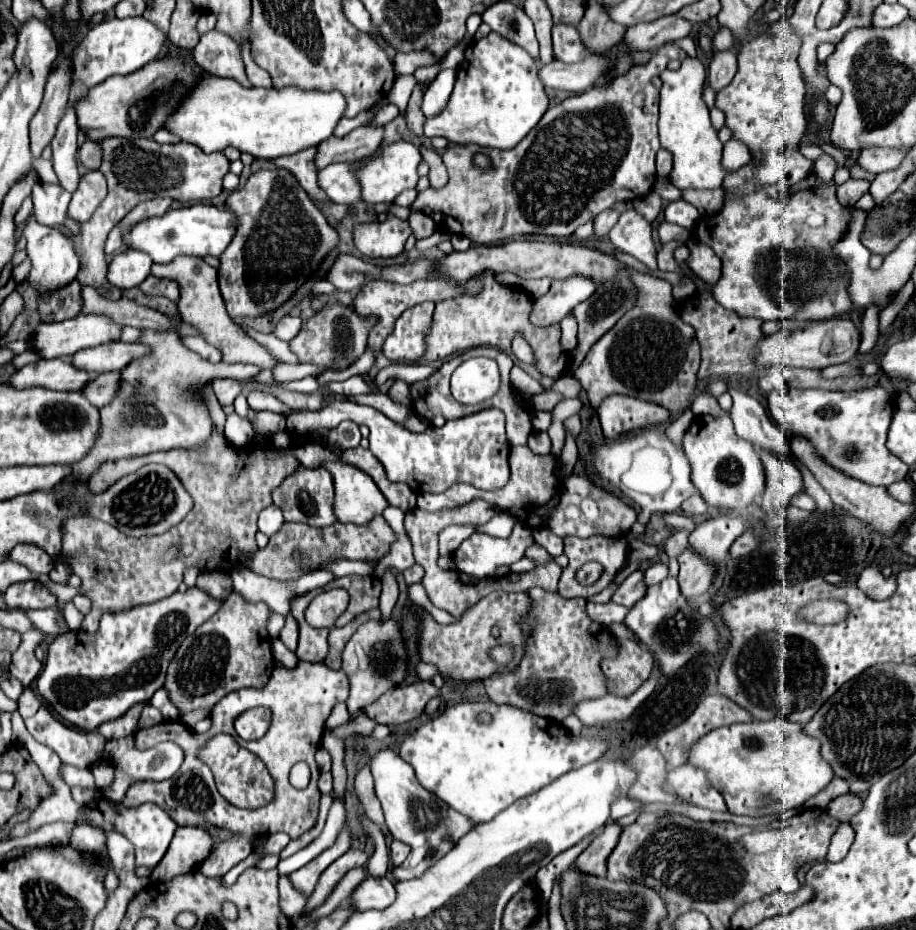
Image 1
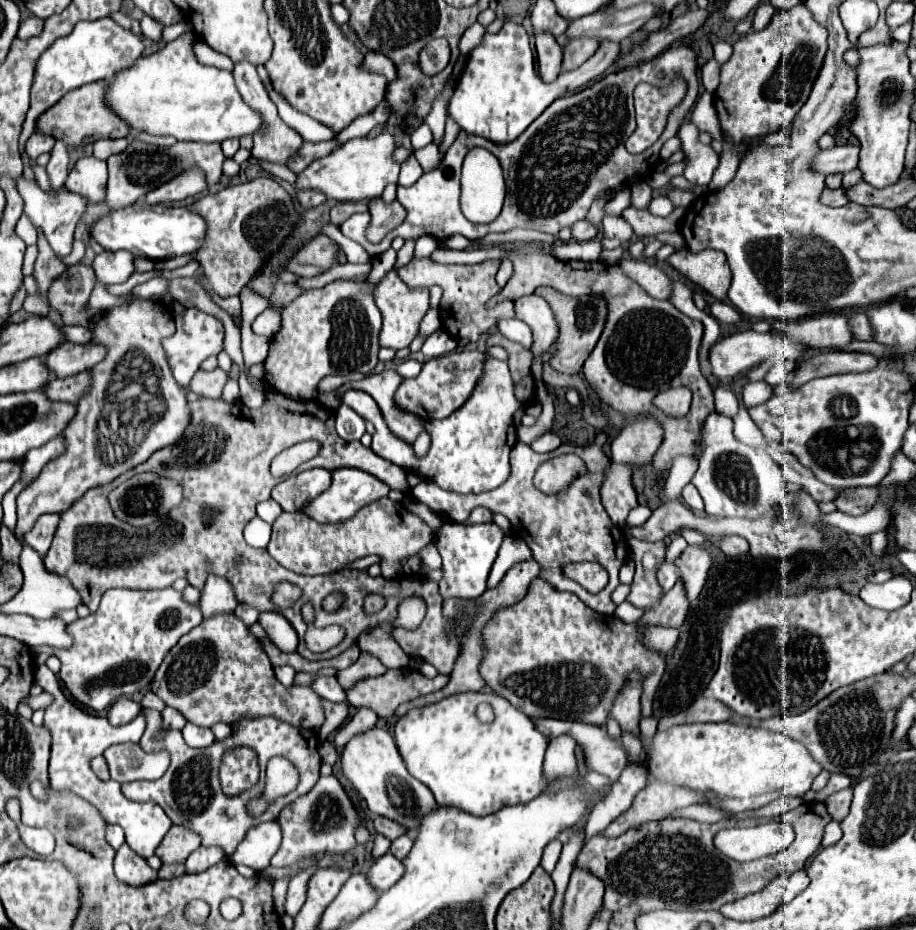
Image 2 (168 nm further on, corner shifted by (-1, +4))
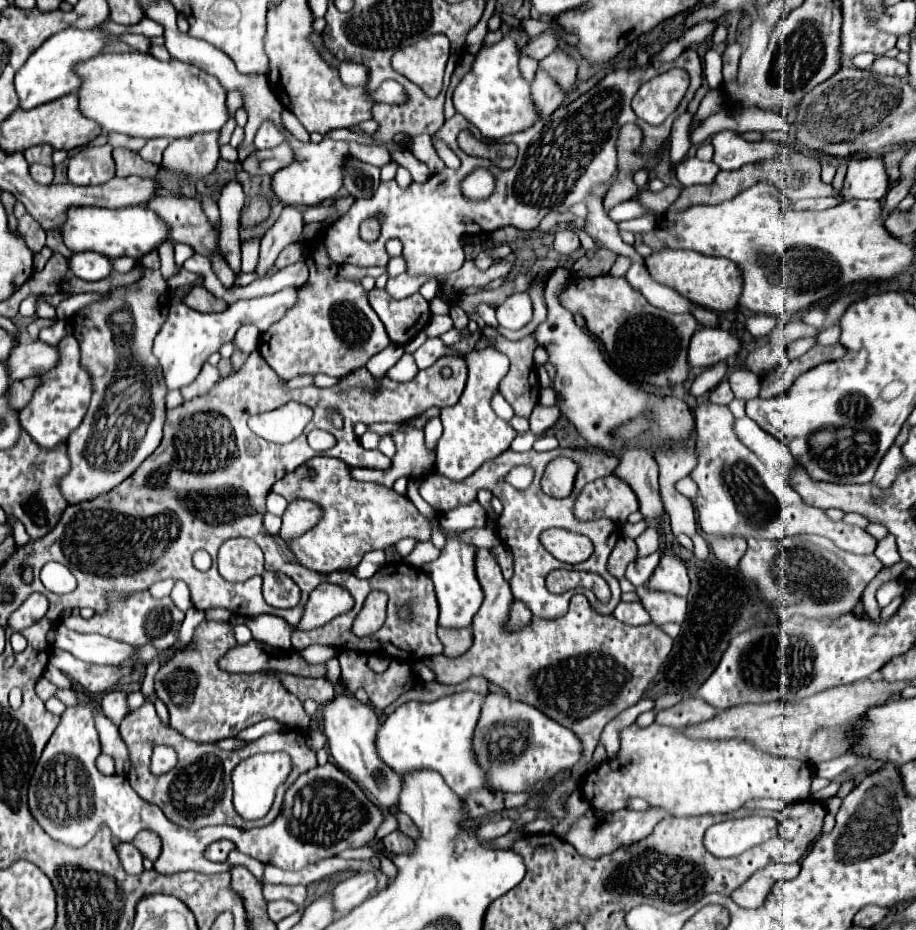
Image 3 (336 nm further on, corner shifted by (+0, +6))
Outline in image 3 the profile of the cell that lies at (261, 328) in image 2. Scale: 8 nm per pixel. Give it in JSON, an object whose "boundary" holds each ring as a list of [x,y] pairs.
{"boundary":[[[243,325],[241,329],[237,331],[233,343],[235,343],[235,347],[241,349],[243,353],[252,353],[258,347],[259,335],[259,331],[255,326]]]}

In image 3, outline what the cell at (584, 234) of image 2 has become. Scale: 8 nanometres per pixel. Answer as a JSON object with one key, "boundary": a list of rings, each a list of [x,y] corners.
{"boundary":[[[563,231],[563,233],[557,233],[555,235],[553,247],[555,247],[555,251],[561,257],[567,257],[567,255],[571,255],[573,251],[577,251],[581,247],[581,241],[579,241],[579,235],[575,235],[571,231]]]}

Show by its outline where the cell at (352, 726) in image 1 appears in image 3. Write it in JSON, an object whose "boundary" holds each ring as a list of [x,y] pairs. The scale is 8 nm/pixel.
{"boundary":[[[277,673],[277,675],[283,681],[283,685],[291,689],[293,695],[299,697],[299,701],[313,699],[317,701],[317,705],[325,705],[327,701],[335,697],[333,685],[329,685],[325,679],[305,679],[305,677],[295,677],[295,675],[285,675],[285,673]]]}

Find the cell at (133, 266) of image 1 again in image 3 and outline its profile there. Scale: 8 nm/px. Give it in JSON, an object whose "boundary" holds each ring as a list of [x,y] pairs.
{"boundary":[[[73,253],[69,265],[71,273],[85,281],[101,281],[113,271],[111,259],[101,253]]]}

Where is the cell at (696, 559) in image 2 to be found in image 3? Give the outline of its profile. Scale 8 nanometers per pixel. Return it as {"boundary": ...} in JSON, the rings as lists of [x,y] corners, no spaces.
{"boundary":[[[667,553],[661,557],[653,577],[649,579],[647,587],[649,589],[657,589],[657,591],[669,591],[681,597],[687,597],[689,593],[689,575],[687,575],[687,567],[685,561],[673,553]]]}

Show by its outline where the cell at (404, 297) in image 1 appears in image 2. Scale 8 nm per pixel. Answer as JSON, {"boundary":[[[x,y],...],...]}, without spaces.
{"boundary":[[[388,271],[388,275],[374,287],[374,299],[376,307],[382,313],[382,333],[380,333],[380,345],[390,349],[404,349],[412,343],[412,339],[418,335],[418,327],[428,305],[428,289],[408,289],[396,271]]]}

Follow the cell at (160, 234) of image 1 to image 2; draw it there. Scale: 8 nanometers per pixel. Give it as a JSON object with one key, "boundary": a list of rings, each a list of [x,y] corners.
{"boundary":[[[144,201],[134,203],[118,211],[110,211],[88,227],[90,237],[102,245],[106,251],[130,251],[136,257],[146,257],[154,261],[170,259],[176,255],[194,253],[204,239],[204,219],[200,219],[188,207],[168,207],[168,205],[148,205]]]}

